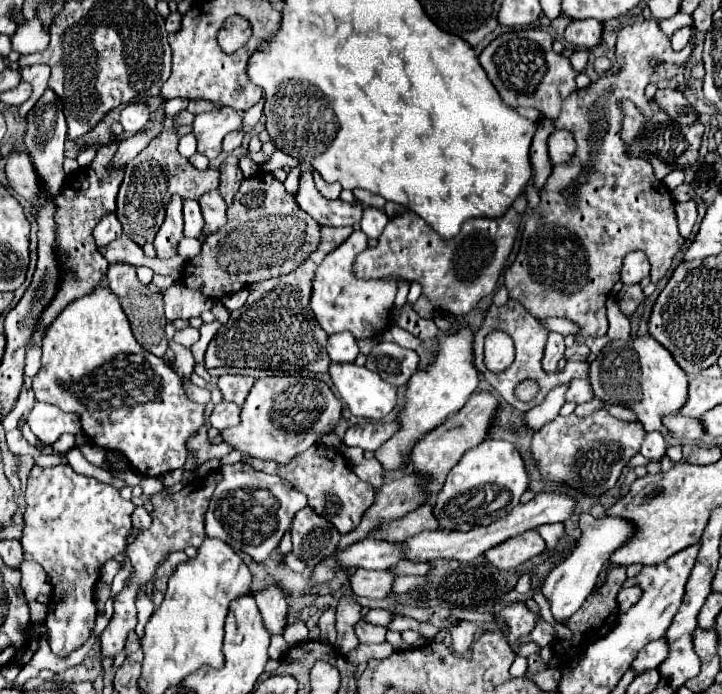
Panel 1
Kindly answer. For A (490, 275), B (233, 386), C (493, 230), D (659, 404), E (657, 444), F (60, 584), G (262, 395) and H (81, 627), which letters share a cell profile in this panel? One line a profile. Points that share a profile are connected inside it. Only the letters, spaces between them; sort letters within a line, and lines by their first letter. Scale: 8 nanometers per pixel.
A C
B
D
E
F H
G

